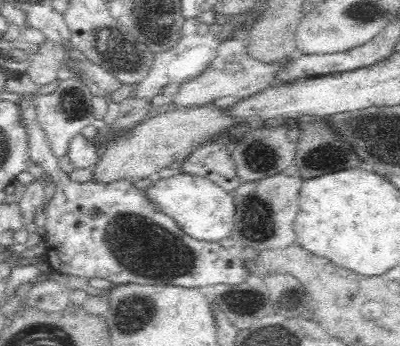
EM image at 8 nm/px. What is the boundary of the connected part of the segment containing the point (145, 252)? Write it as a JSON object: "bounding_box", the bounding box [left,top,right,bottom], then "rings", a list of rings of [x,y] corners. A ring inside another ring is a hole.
{"bounding_box":[20,101,255,288],"rings":[[[30,101],[20,105],[25,111],[30,125],[30,156],[34,165],[40,167],[49,182],[54,183],[55,192],[44,210],[45,225],[42,230],[46,241],[47,262],[54,271],[72,274],[78,278],[108,279],[112,284],[136,283],[142,285],[171,284],[186,288],[221,285],[236,285],[248,282],[255,275],[236,250],[226,250],[219,242],[206,242],[192,237],[180,223],[162,209],[162,205],[150,198],[147,188],[136,186],[134,178],[120,177],[110,181],[94,179],[88,182],[72,180],[58,165],[57,158],[51,154],[43,130],[35,122],[36,113]]]}

